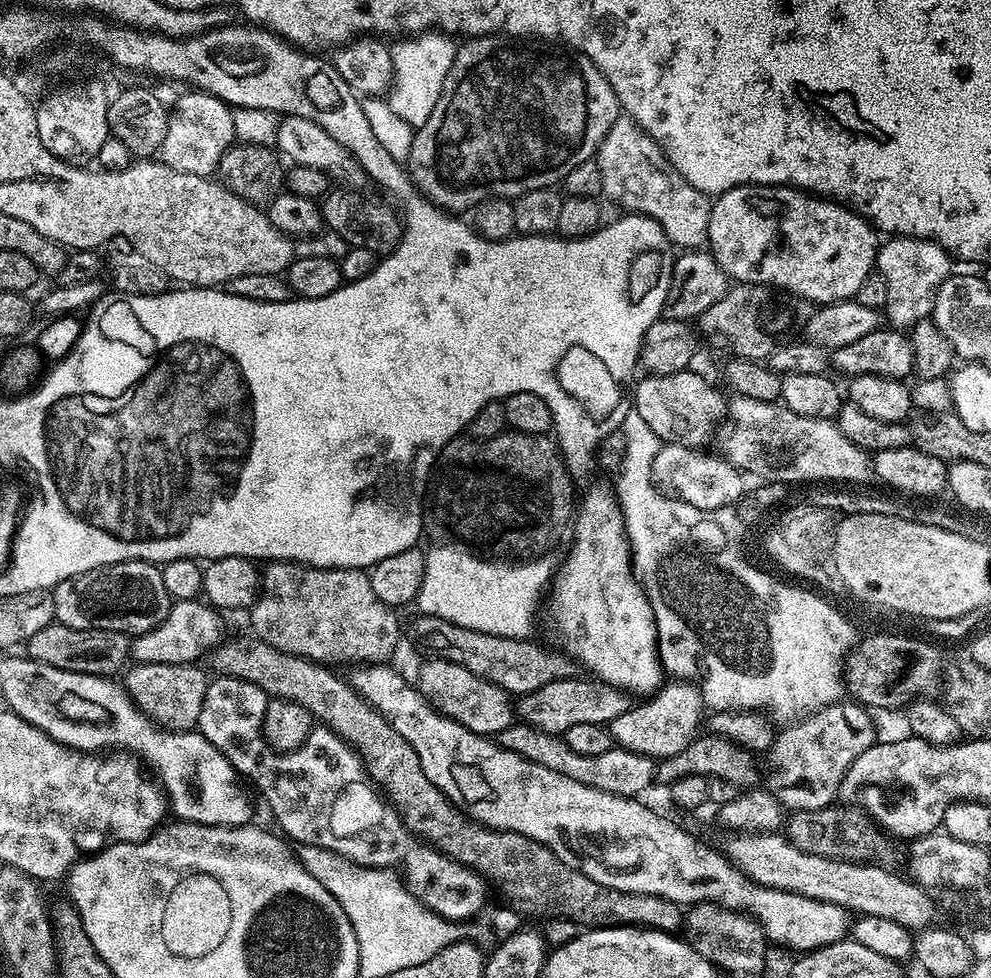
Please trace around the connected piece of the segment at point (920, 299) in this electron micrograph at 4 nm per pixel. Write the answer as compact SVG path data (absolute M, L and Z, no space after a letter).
M897 236L879 245L875 271L886 278L886 306L882 309L887 323L897 330L911 330L919 320L931 317L936 291L942 281L953 275L953 257L932 240L919 240L913 236Z

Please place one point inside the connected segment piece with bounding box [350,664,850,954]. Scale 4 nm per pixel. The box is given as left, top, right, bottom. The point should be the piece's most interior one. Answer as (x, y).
(619, 842)

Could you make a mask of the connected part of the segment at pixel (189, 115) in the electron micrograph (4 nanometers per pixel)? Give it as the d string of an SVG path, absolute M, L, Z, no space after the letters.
M199 90L188 93L171 109L166 126L166 142L162 142L159 159L182 174L211 177L219 169L222 154L236 140L232 108L216 96Z

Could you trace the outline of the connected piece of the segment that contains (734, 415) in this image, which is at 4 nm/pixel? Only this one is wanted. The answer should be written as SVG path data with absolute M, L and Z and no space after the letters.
M736 396L730 404L730 421L732 420L732 433L724 444L722 455L736 468L745 474L760 476L761 481L776 481L787 486L793 486L799 480L804 482L868 482L873 479L872 456L864 452L838 426L831 420L818 418L802 418L802 414L794 414L782 402L767 404L758 402L754 398Z

